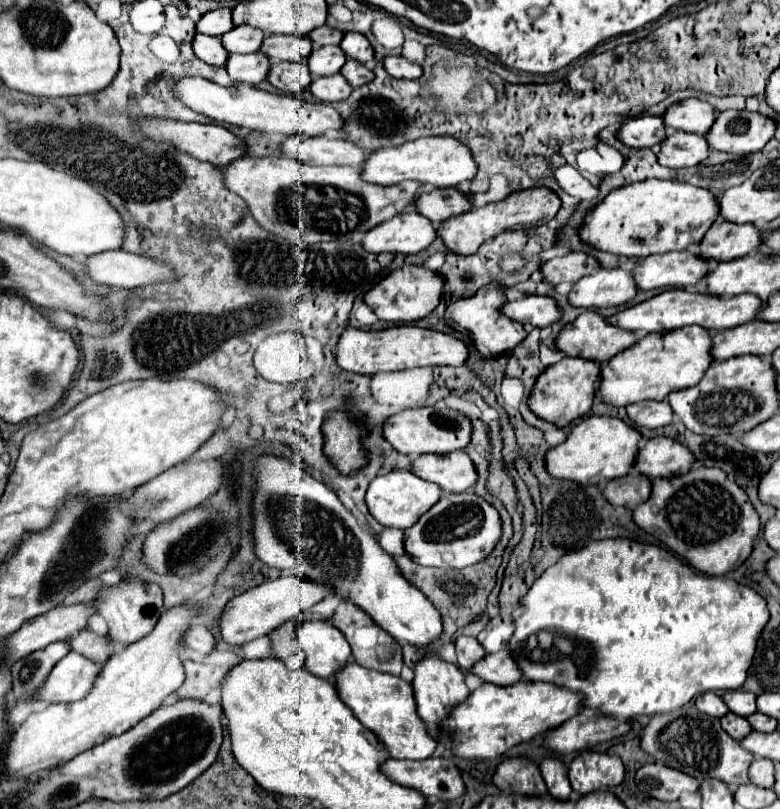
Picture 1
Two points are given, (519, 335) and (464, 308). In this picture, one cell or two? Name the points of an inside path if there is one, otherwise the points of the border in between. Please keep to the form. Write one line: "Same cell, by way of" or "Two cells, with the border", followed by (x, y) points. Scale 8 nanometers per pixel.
Same cell, by way of (490, 324)

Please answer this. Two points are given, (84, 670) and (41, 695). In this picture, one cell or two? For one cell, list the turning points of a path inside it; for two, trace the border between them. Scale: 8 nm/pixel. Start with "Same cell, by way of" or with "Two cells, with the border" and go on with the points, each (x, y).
Same cell, by way of (81, 678)

